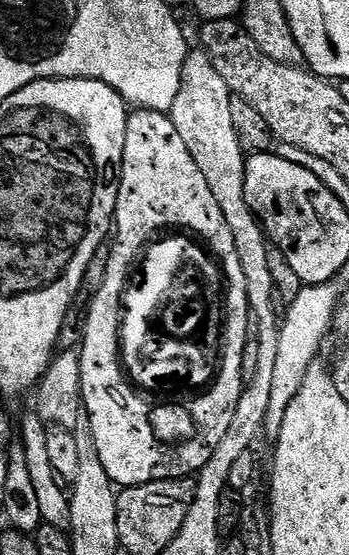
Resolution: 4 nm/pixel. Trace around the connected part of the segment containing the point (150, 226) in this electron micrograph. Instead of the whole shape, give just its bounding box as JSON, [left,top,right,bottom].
[78,108,249,488]

